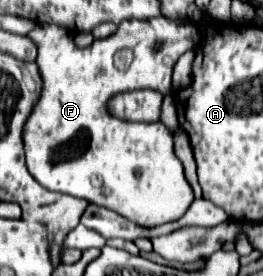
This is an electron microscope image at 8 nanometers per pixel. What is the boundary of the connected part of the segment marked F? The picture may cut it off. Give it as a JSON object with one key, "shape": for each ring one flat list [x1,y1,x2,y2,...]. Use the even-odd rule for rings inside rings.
{"shape":[[164,16,152,20,124,20,118,32,94,40,88,48,78,48,72,34,56,24,36,24,28,38,38,46,38,60,42,74,42,96,34,106,24,126,26,166,36,182,48,190,84,198,92,204,106,206,140,226,156,226,178,220,190,208,194,192,186,182,182,162,174,154,172,132,160,124,124,122,108,114,106,102,110,96,128,90,158,90,162,94,172,90,172,68,176,60,196,46,200,34,188,20,168,20]]}

